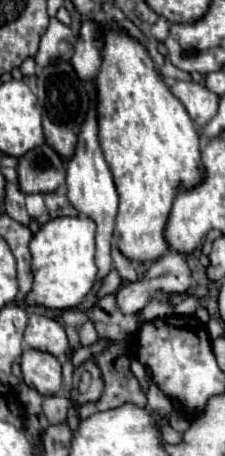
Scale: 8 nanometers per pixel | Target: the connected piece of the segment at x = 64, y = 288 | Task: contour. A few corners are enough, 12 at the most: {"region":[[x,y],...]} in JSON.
{"region":[[50,219],[30,241],[26,305],[70,309],[94,287],[94,221]]}

